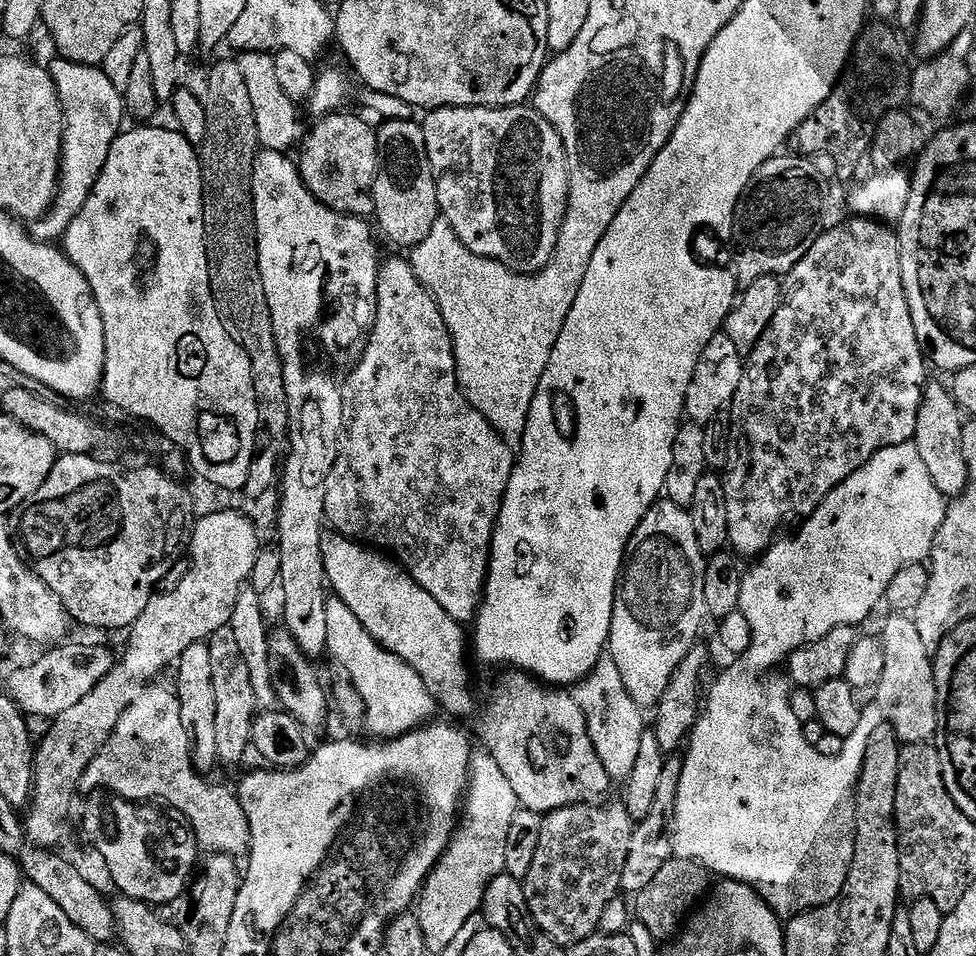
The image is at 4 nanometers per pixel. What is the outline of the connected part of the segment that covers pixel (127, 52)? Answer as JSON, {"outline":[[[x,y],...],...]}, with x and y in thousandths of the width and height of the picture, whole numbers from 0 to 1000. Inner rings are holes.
{"outline":[[[134,29],[117,46],[110,61],[107,62],[105,70],[77,67],[75,63],[65,61],[57,61],[57,64],[51,67],[53,85],[57,88],[61,110],[66,116],[66,157],[61,161],[61,195],[57,198],[57,207],[53,210],[53,217],[49,219],[45,229],[39,234],[42,243],[40,246],[46,252],[60,252],[65,248],[66,242],[72,236],[72,232],[76,232],[76,228],[80,228],[80,220],[84,220],[84,215],[88,215],[88,207],[92,207],[92,199],[96,199],[96,190],[100,190],[100,182],[105,182],[105,178],[109,174],[113,153],[125,137],[123,129],[129,126],[125,95],[132,89],[137,65],[144,53],[147,53],[147,37],[142,30]]]}

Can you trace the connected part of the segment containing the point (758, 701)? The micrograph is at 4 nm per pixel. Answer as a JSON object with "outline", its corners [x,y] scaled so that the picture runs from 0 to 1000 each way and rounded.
{"outline":[[[938,463],[914,464],[910,469],[900,471],[892,477],[878,494],[873,494],[858,508],[849,519],[834,533],[832,540],[823,545],[817,561],[811,561],[808,565],[796,564],[788,573],[783,576],[783,581],[774,587],[770,595],[761,599],[760,621],[758,622],[757,640],[764,644],[764,650],[768,653],[768,663],[770,671],[767,679],[749,691],[751,694],[735,709],[730,715],[730,721],[723,724],[723,740],[719,748],[713,754],[713,759],[709,764],[708,770],[703,775],[703,786],[699,794],[701,804],[695,818],[695,835],[693,836],[693,846],[689,857],[689,873],[686,882],[689,894],[695,900],[709,900],[717,905],[718,908],[735,917],[748,921],[758,921],[762,925],[769,925],[770,930],[789,947],[792,954],[799,960],[810,960],[821,958],[824,954],[831,954],[833,950],[841,950],[844,946],[849,946],[863,931],[863,927],[869,917],[869,907],[873,905],[875,897],[875,885],[877,884],[877,820],[881,817],[883,797],[887,793],[888,777],[891,776],[895,764],[906,757],[907,751],[904,741],[898,733],[891,732],[882,742],[881,754],[875,763],[875,767],[865,773],[863,788],[855,793],[842,792],[834,778],[826,776],[824,771],[824,758],[818,755],[818,750],[814,748],[814,743],[809,743],[809,715],[802,706],[795,703],[787,703],[790,699],[795,699],[804,694],[811,683],[819,680],[822,676],[838,672],[850,659],[859,655],[881,655],[881,652],[904,632],[908,617],[912,613],[912,608],[916,606],[916,600],[933,590],[947,590],[954,583],[955,568],[961,559],[961,554],[967,545],[969,535],[969,520],[957,508],[957,503],[949,493],[949,483],[945,483],[945,475],[941,475]]]}

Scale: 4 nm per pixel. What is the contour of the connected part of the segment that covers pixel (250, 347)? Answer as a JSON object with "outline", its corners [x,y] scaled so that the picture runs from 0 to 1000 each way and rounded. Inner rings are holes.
{"outline":[[[225,63],[213,75],[213,97],[208,97],[209,114],[211,115],[211,140],[209,149],[204,156],[205,177],[207,178],[207,190],[209,191],[209,244],[211,245],[211,262],[213,263],[213,281],[215,282],[215,303],[221,317],[221,323],[225,329],[227,341],[252,366],[256,374],[258,384],[258,394],[260,395],[260,412],[262,413],[262,424],[266,426],[266,441],[269,451],[280,458],[291,458],[295,454],[295,442],[297,441],[297,421],[293,416],[293,400],[291,399],[291,381],[287,377],[287,367],[283,361],[283,350],[281,349],[281,337],[277,333],[277,320],[273,316],[273,303],[268,303],[268,282],[264,278],[264,257],[262,256],[262,229],[260,228],[260,211],[258,210],[258,187],[260,186],[260,165],[266,158],[266,145],[264,144],[264,132],[260,128],[260,110],[256,108],[256,93],[252,91],[252,82],[248,82],[248,73],[245,66],[239,63]]]}

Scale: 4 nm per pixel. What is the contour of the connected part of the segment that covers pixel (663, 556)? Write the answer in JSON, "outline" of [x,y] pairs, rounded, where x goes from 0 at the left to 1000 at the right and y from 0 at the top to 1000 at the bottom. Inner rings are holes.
{"outline":[[[677,521],[668,528],[643,566],[631,617],[622,681],[633,697],[633,705],[637,705],[637,713],[641,713],[645,730],[650,730],[657,742],[671,742],[678,726],[682,726],[682,718],[686,718],[686,709],[691,709],[691,701],[695,701],[699,688],[703,688],[703,684],[707,684],[709,677],[718,668],[717,656],[725,644],[721,616],[722,589],[723,582],[715,571],[706,532],[696,531],[683,521]]]}

